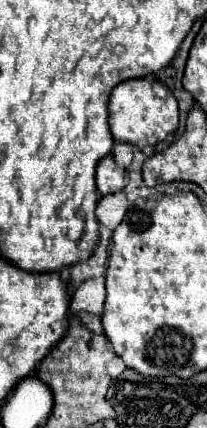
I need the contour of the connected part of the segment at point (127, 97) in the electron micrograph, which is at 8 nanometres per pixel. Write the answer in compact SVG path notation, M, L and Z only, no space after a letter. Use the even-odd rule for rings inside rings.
M154 77L122 81L112 89L110 127L112 127L112 137L118 143L128 143L138 149L156 147L178 129L178 121L180 121L180 115L178 115L176 97L164 83L160 83Z

